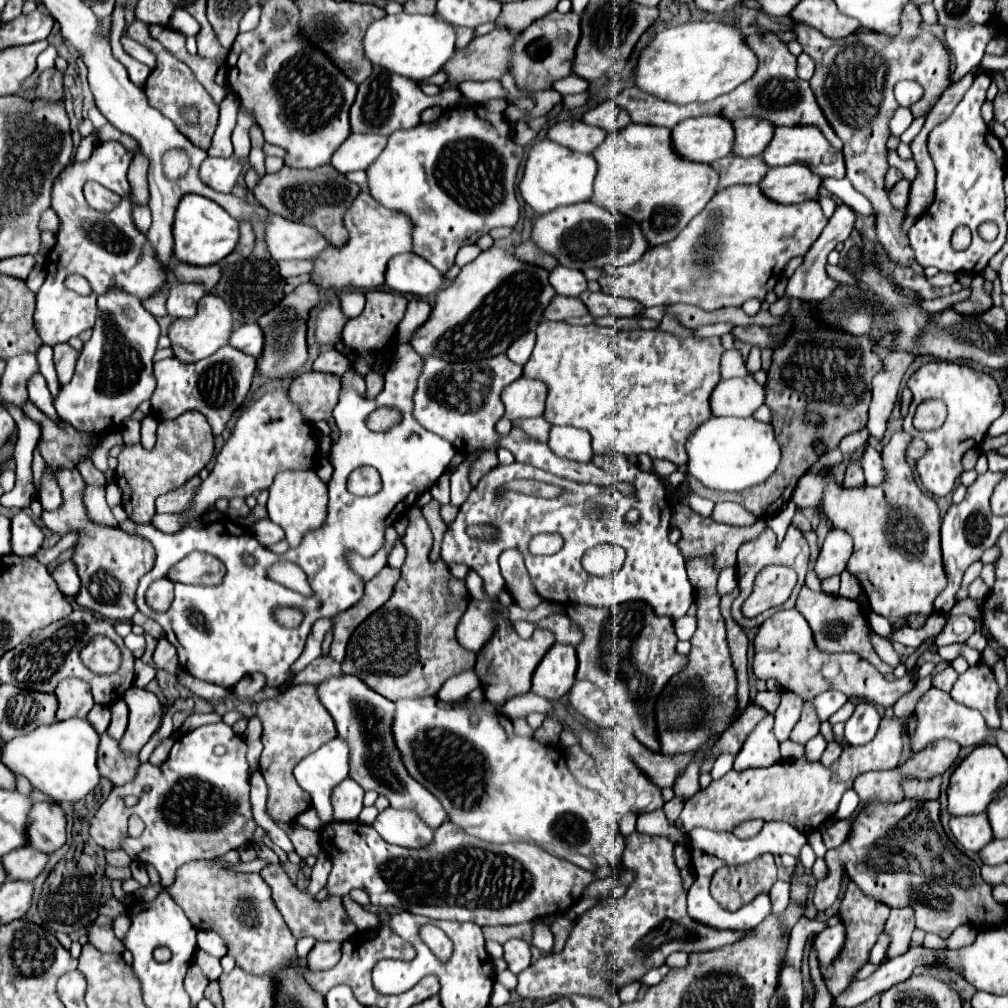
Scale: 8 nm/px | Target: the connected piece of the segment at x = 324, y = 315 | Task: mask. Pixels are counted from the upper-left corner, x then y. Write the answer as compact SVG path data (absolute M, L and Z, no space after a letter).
M332 297L318 313L316 317L316 329L314 329L314 339L320 345L336 345L342 337L342 329L348 323L348 315L342 313L338 297Z

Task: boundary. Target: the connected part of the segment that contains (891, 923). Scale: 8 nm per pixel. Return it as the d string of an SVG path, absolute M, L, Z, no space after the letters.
M896 907L890 911L890 917L886 921L886 933L892 937L892 945L886 953L888 959L904 955L910 947L910 937L914 931L914 909L912 907Z

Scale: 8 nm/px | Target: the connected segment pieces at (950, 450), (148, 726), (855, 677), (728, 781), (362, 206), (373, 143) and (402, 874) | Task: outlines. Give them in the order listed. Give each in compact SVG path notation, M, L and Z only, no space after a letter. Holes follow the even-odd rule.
M932 361L932 363L922 365L908 379L908 387L910 387L914 399L912 399L908 415L904 417L904 431L908 431L912 437L924 439L930 449L922 459L918 459L916 469L920 473L924 487L928 489L928 493L932 493L934 497L946 497L952 491L954 481L962 473L962 463L960 463L962 455L968 449L972 449L974 445L978 447L982 443L990 423L1002 415L1004 401L1000 397L996 381L988 373L974 371L970 367L962 367L962 365L950 363L950 361ZM926 399L942 399L944 405L948 407L948 417L940 429L918 431L912 425L916 407Z
M134 685L124 693L124 701L130 709L130 721L120 747L126 753L138 753L160 727L162 703L154 693Z
M796 609L778 611L770 619L762 623L762 627L756 633L754 639L754 673L758 679L776 679L782 689L798 693L802 699L812 699L824 691L836 689L842 691L848 697L862 697L870 703L892 707L902 695L910 693L914 689L914 679L910 677L910 671L916 667L918 657L934 645L936 637L926 639L916 651L912 653L912 659L906 661L906 675L896 681L888 681L876 667L872 667L868 661L860 659L856 653L834 653L834 655L822 655L816 651L812 643L812 631L806 623L806 619Z
M884 717L876 737L862 747L846 747L838 761L830 767L816 763L806 763L802 759L786 759L778 765L766 769L748 769L742 773L728 771L722 779L712 781L708 789L692 795L676 821L676 827L682 833L690 833L696 827L712 831L732 831L736 825L748 819L764 821L788 821L802 833L812 833L828 821L844 795L852 789L852 783L858 775L866 771L894 769L902 761L904 735L908 731L908 717Z
M362 191L358 199L348 209L348 215L344 217L344 225L348 227L350 241L344 245L344 249L336 251L336 247L328 247L320 259L316 259L316 271L312 271L312 279L316 285L328 289L328 287L360 287L360 289L372 289L384 285L384 271L388 261L394 255L410 253L412 251L412 231L414 223L408 215L400 211L390 211L382 207L368 191Z
M352 133L332 155L332 165L340 173L350 173L358 169L368 169L376 157L384 151L388 137L372 133Z
M332 821L322 829L322 847L332 861L332 873L328 877L330 895L346 895L350 889L364 889L372 905L376 907L398 907L428 919L448 919L448 921L472 921L480 927L484 925L516 925L552 913L564 913L574 903L582 899L586 887L598 877L586 869L580 869L564 859L558 859L534 843L486 843L478 837L464 833L452 821L442 823L436 833L432 847L428 851L412 851L396 845L388 845L372 825L360 821L340 823Z

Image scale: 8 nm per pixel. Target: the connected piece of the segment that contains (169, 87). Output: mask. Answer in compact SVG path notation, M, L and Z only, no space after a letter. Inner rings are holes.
M134 21L130 27L128 27L128 37L132 37L134 41L138 41L140 45L146 45L148 49L152 49L156 53L156 69L150 73L146 85L144 85L144 93L148 97L148 103L158 109L162 115L166 115L180 133L184 133L188 139L192 139L192 143L196 143L196 147L202 147L202 149L208 149L210 143L212 143L212 135L214 135L214 129L216 129L216 123L218 123L218 105L212 101L212 97L208 95L208 91L196 83L196 77L192 75L192 71L188 69L188 65L184 65L182 61L178 61L176 57L172 57L168 51L164 51L160 47L160 43L156 43L152 37L150 37L150 25L144 23L144 21ZM182 109L198 109L198 117L200 121L196 125L188 123L182 115Z

